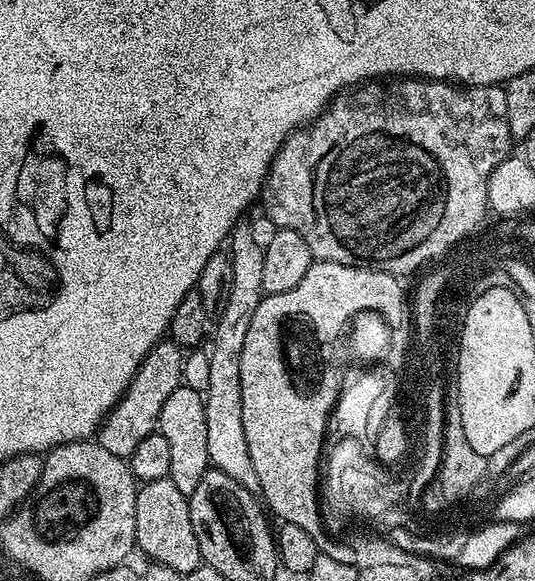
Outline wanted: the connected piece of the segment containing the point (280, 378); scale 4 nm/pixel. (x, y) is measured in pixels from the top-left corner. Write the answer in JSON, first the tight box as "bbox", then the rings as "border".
{"bbox":[239,260,410,563],"border":[[[317,260],[314,261],[311,268],[307,268],[307,276],[303,276],[303,280],[299,280],[299,284],[295,284],[295,288],[291,288],[288,292],[264,295],[259,308],[255,308],[255,317],[251,319],[251,328],[247,328],[247,340],[243,343],[243,360],[239,371],[239,376],[243,379],[243,432],[247,432],[247,448],[251,448],[251,464],[255,464],[255,476],[259,476],[260,497],[265,497],[270,512],[277,517],[277,520],[303,528],[303,532],[307,532],[313,537],[324,554],[334,557],[337,561],[352,563],[352,548],[345,546],[341,540],[338,540],[326,529],[324,523],[321,522],[320,508],[318,506],[319,467],[323,462],[321,441],[325,438],[325,425],[330,425],[330,414],[338,399],[339,368],[337,370],[336,364],[333,363],[333,345],[336,344],[341,329],[344,326],[346,329],[357,314],[365,311],[373,311],[381,315],[390,328],[401,330],[403,321],[410,316],[409,305],[410,303],[407,301],[407,295],[401,283],[381,270],[371,270],[363,266],[344,266],[336,262]]]}

